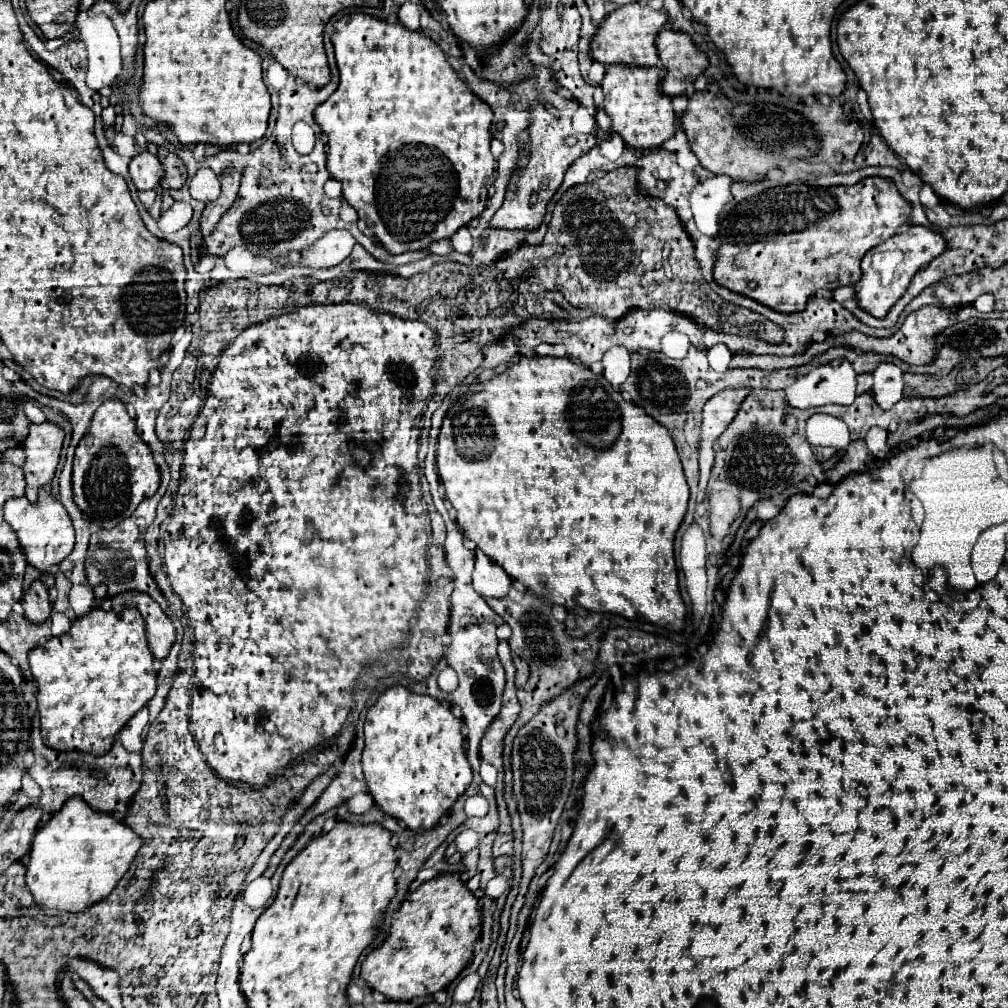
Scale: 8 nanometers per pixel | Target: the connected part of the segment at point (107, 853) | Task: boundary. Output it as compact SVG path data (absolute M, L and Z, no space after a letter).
M72 798L36 832L26 866L26 884L38 906L82 912L116 888L142 844L142 838L130 826L110 814L94 812L80 798Z

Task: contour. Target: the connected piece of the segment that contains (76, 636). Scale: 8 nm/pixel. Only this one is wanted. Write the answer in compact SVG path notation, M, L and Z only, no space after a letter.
M126 608L124 612L116 614L116 612L106 612L106 610L90 610L88 614L84 614L82 618L74 620L72 622L72 628L58 636L58 638L50 638L44 646L38 646L30 652L30 670L34 674L34 680L36 680L36 686L38 686L38 710L40 710L40 722L42 722L42 738L44 742L54 748L54 750L80 750L80 752L90 752L90 754L106 754L112 744L114 744L114 738L116 734L128 724L128 720L142 708L146 706L154 692L156 692L156 670L154 670L154 658L152 658L152 652L148 648L148 640L146 640L146 624L144 624L144 618L142 614L136 610L136 608Z

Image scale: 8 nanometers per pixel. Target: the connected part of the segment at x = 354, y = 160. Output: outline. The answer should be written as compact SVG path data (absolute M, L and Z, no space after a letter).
M350 14L334 24L332 42L334 42L336 62L340 70L340 86L324 104L316 108L314 120L322 128L322 132L328 136L330 150L328 150L326 168L330 176L342 184L344 200L356 208L360 220L366 222L366 226L376 236L378 244L382 244L390 254L426 250L432 242L450 238L458 228L466 226L472 218L478 218L482 214L488 200L488 188L494 184L494 156L490 152L492 110L482 100L476 100L472 92L468 92L468 86L458 78L458 74L448 64L446 54L438 48L434 40L424 36L424 32L410 32L400 22L386 24L384 20L376 20L374 16L368 16L368 14Z

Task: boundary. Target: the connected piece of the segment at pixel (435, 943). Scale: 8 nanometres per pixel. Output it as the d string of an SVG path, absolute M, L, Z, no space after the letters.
M440 874L412 892L412 900L402 902L386 942L366 956L360 976L372 990L396 1002L430 996L444 990L470 964L480 932L480 908L474 894L464 886L460 874Z

